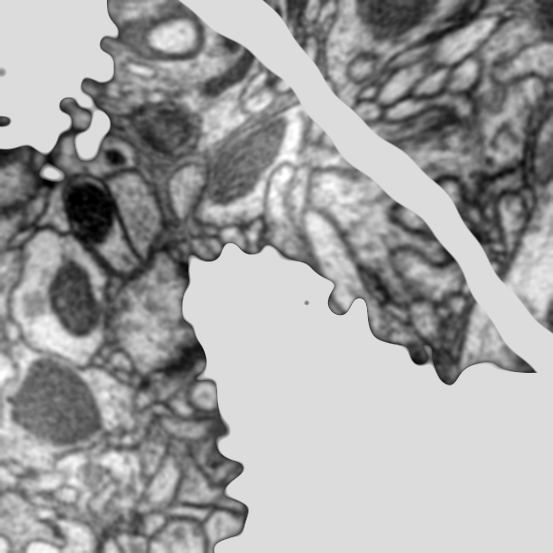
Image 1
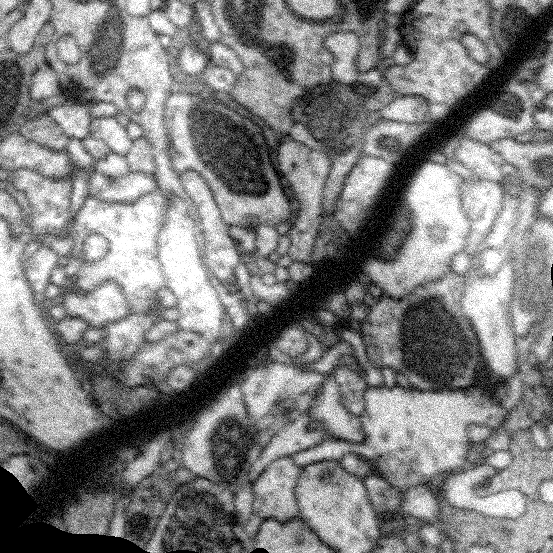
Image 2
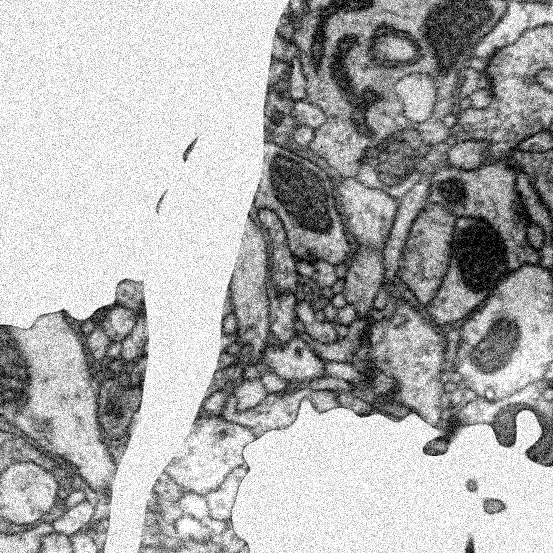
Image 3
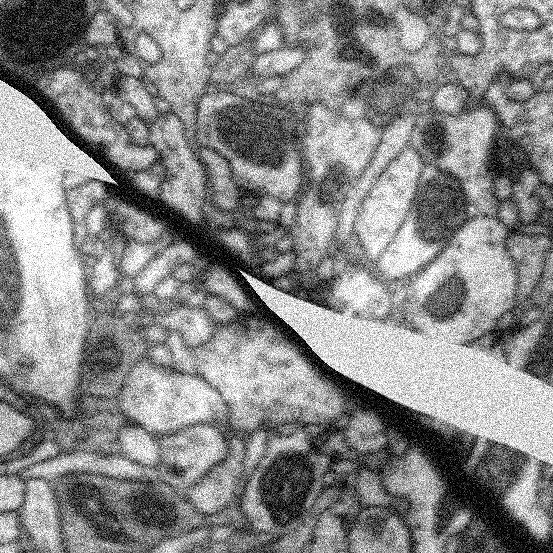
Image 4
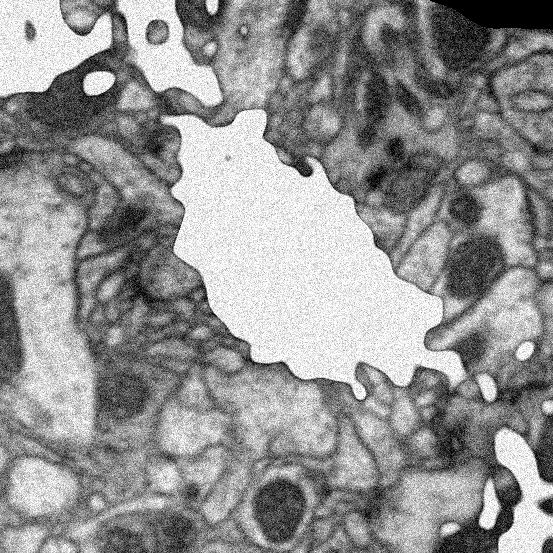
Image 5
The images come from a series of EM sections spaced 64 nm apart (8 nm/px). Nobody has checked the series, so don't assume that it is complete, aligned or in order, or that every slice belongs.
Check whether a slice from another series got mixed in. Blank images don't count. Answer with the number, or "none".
none

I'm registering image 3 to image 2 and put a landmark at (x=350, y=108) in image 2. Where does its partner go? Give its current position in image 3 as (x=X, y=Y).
(x=417, y=148)

